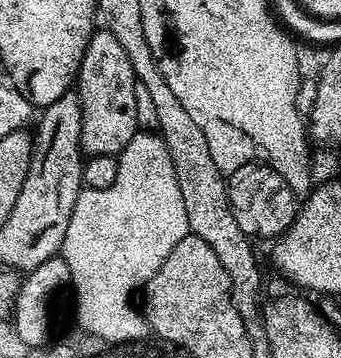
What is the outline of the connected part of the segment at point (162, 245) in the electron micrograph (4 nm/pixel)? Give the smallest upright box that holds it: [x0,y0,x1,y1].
[61,131,189,342]

